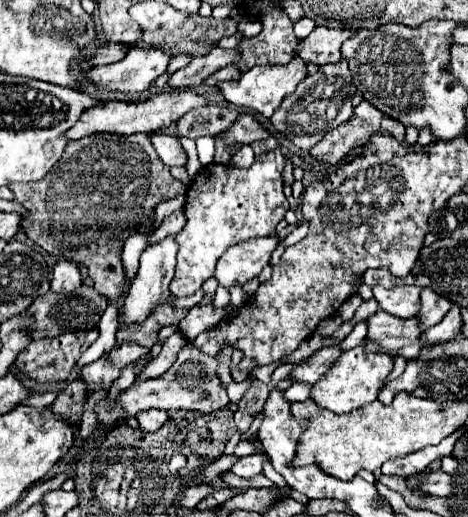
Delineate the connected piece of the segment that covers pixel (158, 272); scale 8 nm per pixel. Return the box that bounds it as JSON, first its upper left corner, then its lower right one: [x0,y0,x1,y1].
[123,235,203,323]

